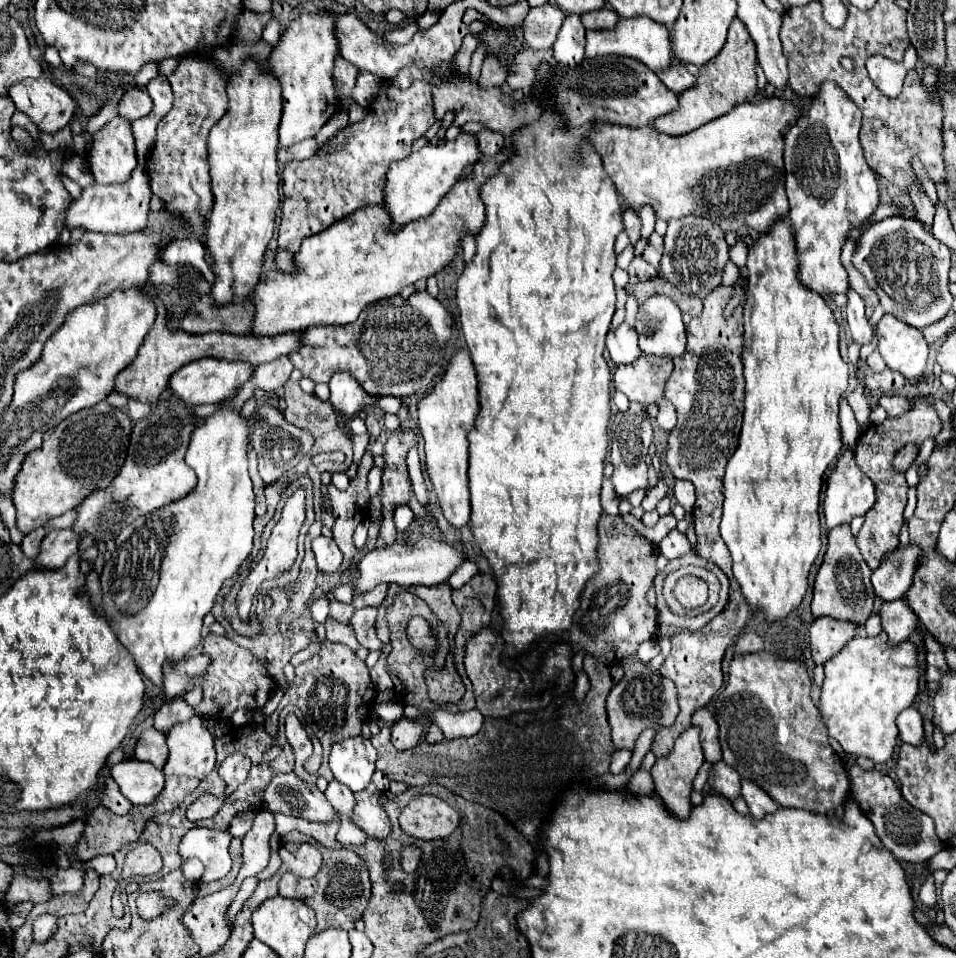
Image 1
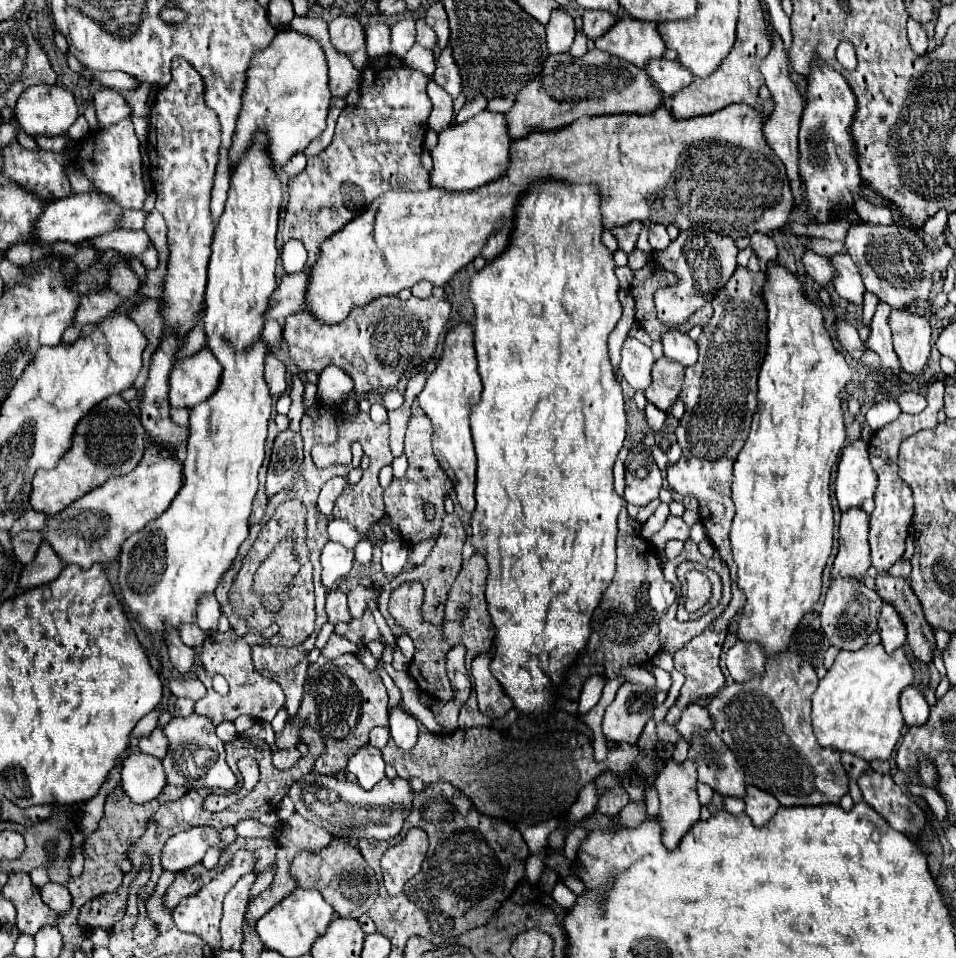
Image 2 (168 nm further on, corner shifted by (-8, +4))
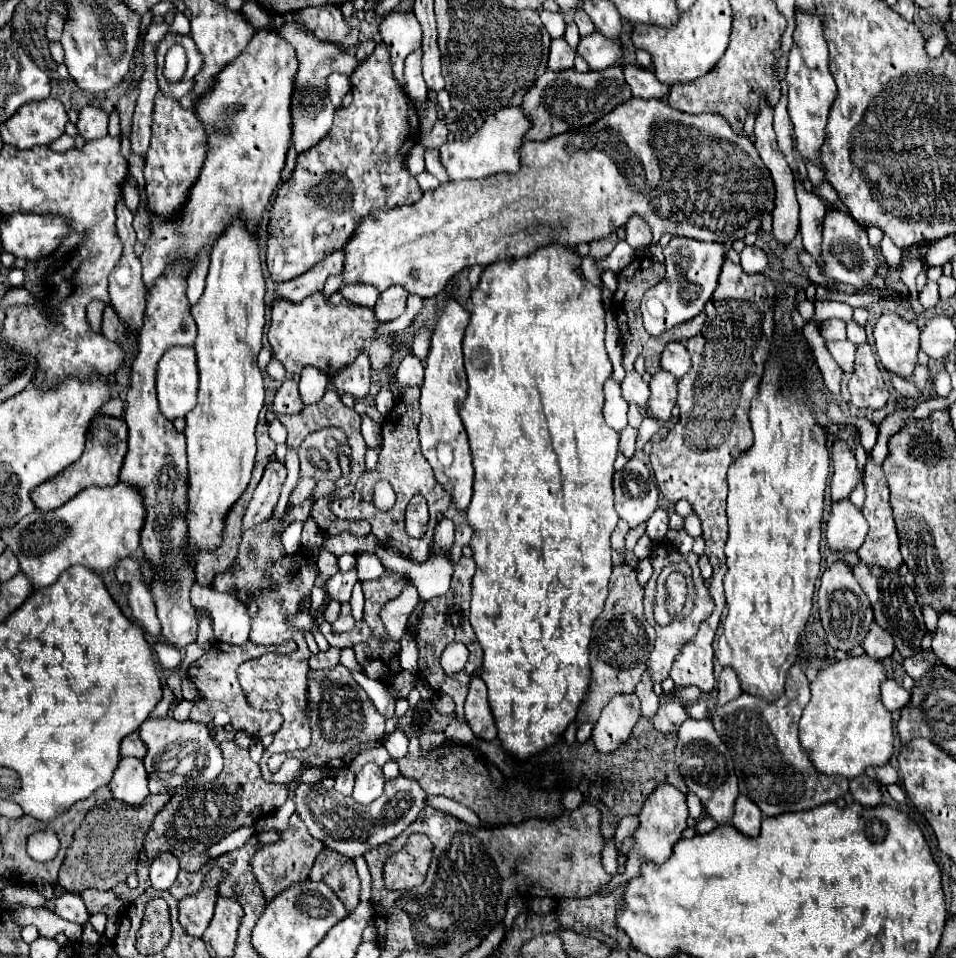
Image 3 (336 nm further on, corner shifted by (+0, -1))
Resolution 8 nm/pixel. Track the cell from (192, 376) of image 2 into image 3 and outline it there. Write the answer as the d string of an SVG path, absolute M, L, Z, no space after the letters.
M170 347L156 367L156 391L160 413L174 421L176 417L186 417L196 405L196 391L198 391L198 367L196 367L196 353L192 347Z

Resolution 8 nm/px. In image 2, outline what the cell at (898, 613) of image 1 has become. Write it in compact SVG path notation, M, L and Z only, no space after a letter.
M884 602L878 620L878 634L884 648L898 648L888 654L882 644L864 644L860 650L842 650L836 656L834 666L820 680L812 696L812 726L820 746L832 746L840 752L852 752L864 760L888 760L900 738L904 726L898 700L902 688L912 686L914 668L904 654L906 626L898 616L898 610Z

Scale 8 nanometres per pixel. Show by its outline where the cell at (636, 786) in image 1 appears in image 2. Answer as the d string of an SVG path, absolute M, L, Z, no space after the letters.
M630 800L618 814L620 826L638 826L646 818L646 800Z

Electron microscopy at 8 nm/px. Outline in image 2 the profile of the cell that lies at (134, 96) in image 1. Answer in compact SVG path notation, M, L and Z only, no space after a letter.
M102 88L100 92L96 92L94 106L96 106L96 114L102 126L110 126L110 124L116 124L118 120L132 116L132 108L128 100L112 88Z

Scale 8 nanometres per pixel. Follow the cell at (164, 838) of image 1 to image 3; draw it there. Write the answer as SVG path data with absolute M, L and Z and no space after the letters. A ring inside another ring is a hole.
M226 741L226 743L222 743L222 745L220 745L220 749L222 749L222 755L224 755L224 769L222 769L222 773L220 773L220 777L216 777L216 779L214 779L214 781L210 781L210 783L206 783L206 785L192 785L192 787L190 787L190 789L188 789L188 793L186 793L186 795L172 795L172 799L170 799L170 801L168 801L168 805L166 805L166 807L164 807L164 809L162 809L162 811L160 811L160 815L156 815L156 819L154 819L154 823L152 823L152 829L150 829L150 831L148 831L148 835L146 835L146 847L144 847L144 849L142 849L142 851L140 851L140 861L138 861L138 871L136 871L136 873L138 873L138 879L140 879L140 885L138 885L138 887L136 889L130 889L127 886L127 884L120 883L120 884L118 884L118 887L114 887L114 889L110 889L110 891L84 891L84 893L82 893L82 899L84 899L84 903L86 903L86 907L88 907L88 911L90 911L90 913L92 913L92 915L94 915L94 913L106 913L106 915L108 915L108 917L112 917L112 915L120 915L120 913L124 913L124 905L126 905L127 903L133 902L140 895L142 895L146 891L146 889L148 889L148 887L150 887L150 877L148 877L148 869L150 869L150 865L152 865L152 861L154 861L154 857L156 857L156 855L158 855L158 853L160 853L160 851L172 851L172 853L174 853L174 855L176 855L176 857L178 857L178 861L180 861L180 867L182 867L182 869L184 869L184 871L188 871L188 873L198 873L198 871L200 871L200 869L202 869L202 863L208 863L208 861L210 861L210 855L208 855L208 845L214 845L214 843L218 843L218 841L220 841L220 839L222 839L222 837L224 837L224 835L226 835L226 833L228 833L228 829L226 829L226 827L228 827L228 823L230 823L230 825L232 825L232 823L236 823L236 821L244 821L244 819L248 819L248 817L250 817L250 819L254 819L254 821L256 821L256 819L258 819L258 813L262 813L262 797L264 797L264 799L266 799L266 815L268 815L268 805L272 805L272 807L270 807L270 809L272 809L272 811L274 811L274 809L278 809L278 807L282 807L282 803L284 803L284 801L286 801L286 797L288 797L288 793L286 793L286 789L284 789L284 787L282 787L282 785L276 785L276 783L274 783L274 785L272 785L272 795L270 795L270 793L268 793L268 791L266 791L266 789L268 789L268 787L270 787L270 785L268 785L268 783L266 783L266 781L264 781L264 779L262 779L262 775L260 775L260 773L258 773L258 771L260 771L260 767L258 767L258 765L256 765L256 763L254 763L254 761L252 761L252 759L250 759L250 755L248 755L248 749L242 749L242 747L238 747L238 745L236 745L236 743L234 743L234 741ZM246 785L266 785L266 789L264 789L264 795L262 795L262 789L260 789L260 803L258 803L258 795L256 795L256 793L250 793L250 787L246 787Z

